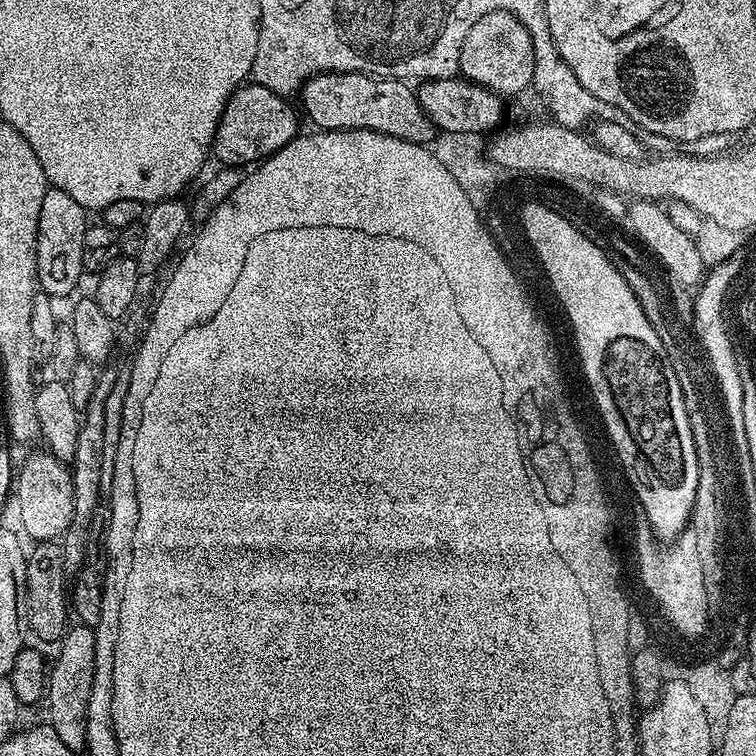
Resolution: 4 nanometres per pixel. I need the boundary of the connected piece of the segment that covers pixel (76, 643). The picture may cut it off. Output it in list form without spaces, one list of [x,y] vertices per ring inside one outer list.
[[[79,622],[73,623],[59,641],[56,661],[53,659],[48,673],[47,723],[62,743],[80,754],[88,747],[88,703],[94,686],[96,669],[96,628]]]

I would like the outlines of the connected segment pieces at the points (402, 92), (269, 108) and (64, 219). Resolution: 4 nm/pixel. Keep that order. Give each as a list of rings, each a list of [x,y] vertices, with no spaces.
[[[320,72],[304,83],[298,100],[304,103],[305,114],[320,130],[374,130],[425,146],[431,145],[438,136],[437,126],[426,110],[422,110],[413,85],[403,80],[386,80],[361,72]]]
[[[245,82],[226,102],[222,118],[212,139],[211,151],[224,166],[252,166],[268,156],[273,156],[298,135],[296,112],[283,96],[266,90],[266,86]]]
[[[49,187],[46,198],[42,198],[42,210],[38,210],[38,238],[36,239],[36,282],[41,293],[49,292],[52,296],[68,296],[80,284],[80,276],[85,275],[82,266],[82,242],[86,242],[86,230],[90,223],[89,213],[78,202],[74,202],[74,198],[70,198],[70,194],[66,194],[60,188]]]

